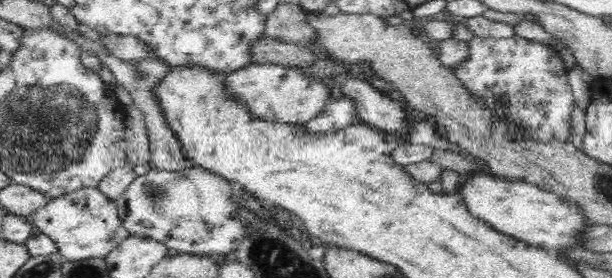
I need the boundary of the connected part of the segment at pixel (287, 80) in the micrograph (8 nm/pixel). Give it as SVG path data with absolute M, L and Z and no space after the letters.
M251 63L245 68L226 74L231 90L239 92L239 97L251 106L255 114L265 121L286 121L289 124L305 124L317 119L326 111L332 100L332 86L311 80L302 69L279 64Z

